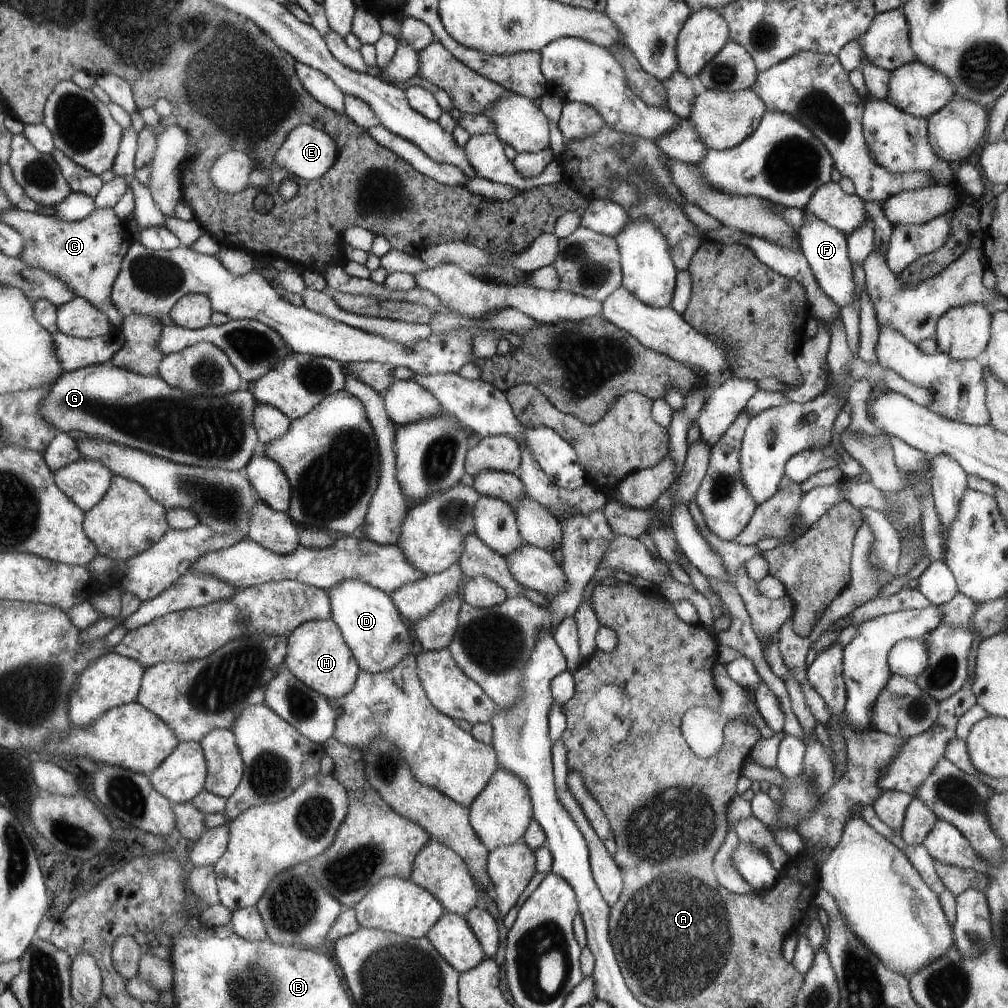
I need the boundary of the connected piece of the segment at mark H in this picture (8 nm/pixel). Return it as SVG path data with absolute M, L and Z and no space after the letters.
M331 618L300 624L288 636L286 644L287 654L283 663L289 672L327 700L344 697L354 687L360 667L351 649L345 644L340 628Z

